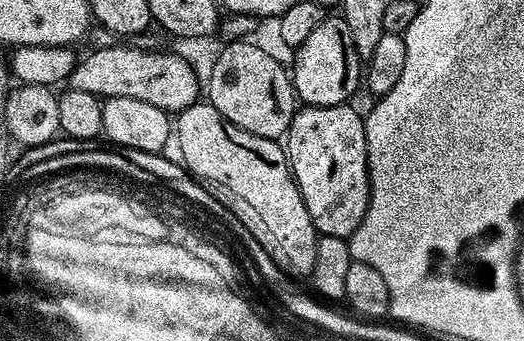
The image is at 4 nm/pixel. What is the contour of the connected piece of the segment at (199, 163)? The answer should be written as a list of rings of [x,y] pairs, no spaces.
[[[198,101],[176,116],[175,147],[176,143],[181,150],[180,162],[190,175],[226,187],[257,214],[258,221],[273,238],[271,252],[278,266],[290,276],[312,276],[319,236],[293,180],[288,154],[278,140],[247,132],[221,116],[208,101]]]

